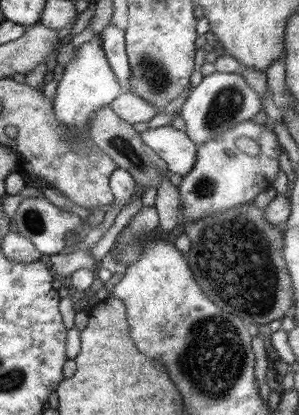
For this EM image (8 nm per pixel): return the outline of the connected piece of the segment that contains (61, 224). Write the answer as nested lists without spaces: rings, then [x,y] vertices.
[[[41,196],[21,200],[16,213],[17,233],[30,240],[43,255],[67,251],[67,232],[84,229],[84,223],[77,214],[61,210]]]

